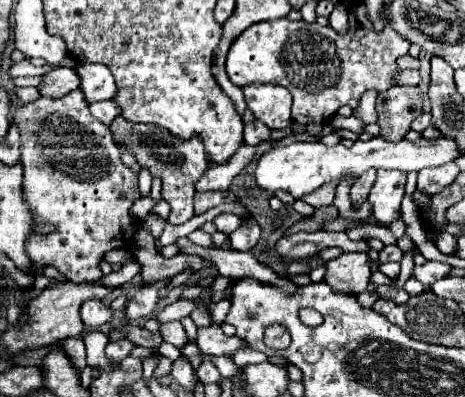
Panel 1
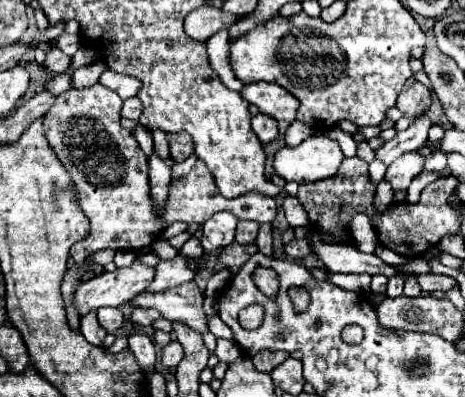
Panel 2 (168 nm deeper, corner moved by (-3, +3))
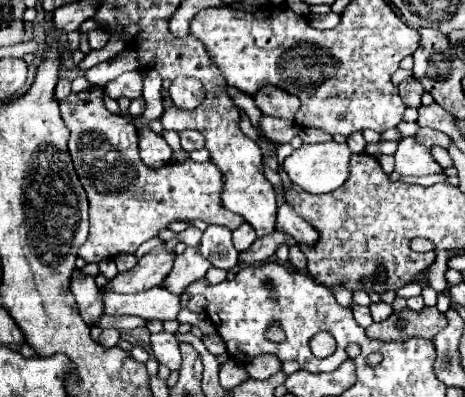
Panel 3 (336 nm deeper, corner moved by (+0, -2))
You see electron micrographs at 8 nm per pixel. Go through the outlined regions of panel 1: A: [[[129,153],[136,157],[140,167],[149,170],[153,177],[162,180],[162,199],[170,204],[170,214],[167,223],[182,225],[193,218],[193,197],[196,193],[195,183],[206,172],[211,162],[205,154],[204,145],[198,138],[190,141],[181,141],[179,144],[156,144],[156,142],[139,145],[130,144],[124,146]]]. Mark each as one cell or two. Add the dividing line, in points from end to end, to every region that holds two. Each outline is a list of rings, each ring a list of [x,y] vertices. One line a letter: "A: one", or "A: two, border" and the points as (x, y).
A: one

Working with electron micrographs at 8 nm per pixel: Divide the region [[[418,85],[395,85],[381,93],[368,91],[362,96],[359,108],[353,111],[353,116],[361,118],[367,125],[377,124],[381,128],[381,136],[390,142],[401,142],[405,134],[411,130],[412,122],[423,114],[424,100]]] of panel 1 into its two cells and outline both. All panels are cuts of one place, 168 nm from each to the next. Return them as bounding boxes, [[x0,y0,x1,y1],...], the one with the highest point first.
[[375,85,424,142],[353,91,378,125]]

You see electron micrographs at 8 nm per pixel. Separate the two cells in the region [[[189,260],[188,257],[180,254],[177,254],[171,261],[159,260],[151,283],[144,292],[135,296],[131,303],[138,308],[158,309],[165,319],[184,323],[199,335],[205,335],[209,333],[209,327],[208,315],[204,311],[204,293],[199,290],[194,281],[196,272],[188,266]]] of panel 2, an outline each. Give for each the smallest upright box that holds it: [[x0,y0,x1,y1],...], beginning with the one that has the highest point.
[[144,254,196,293],[132,281,209,335]]

